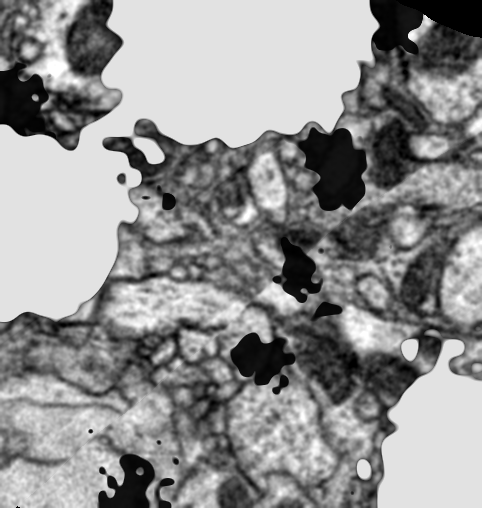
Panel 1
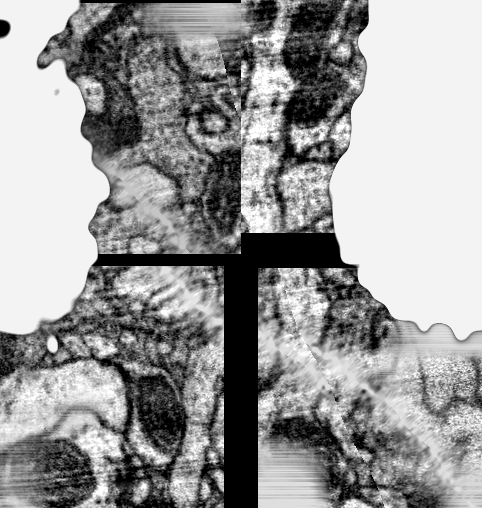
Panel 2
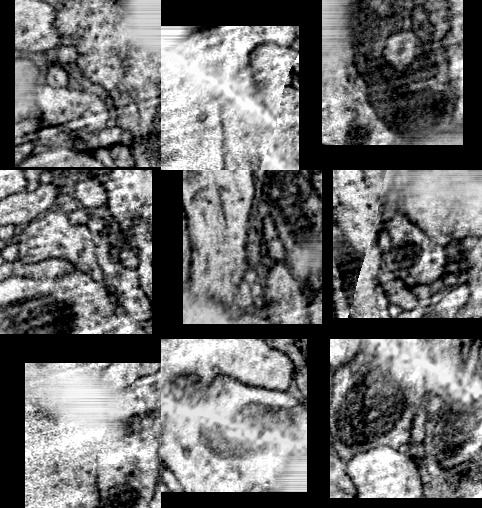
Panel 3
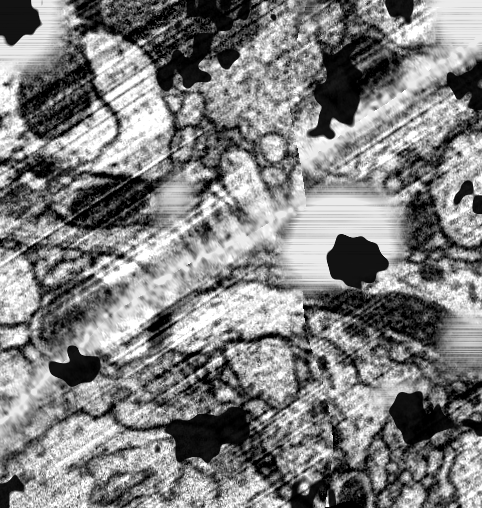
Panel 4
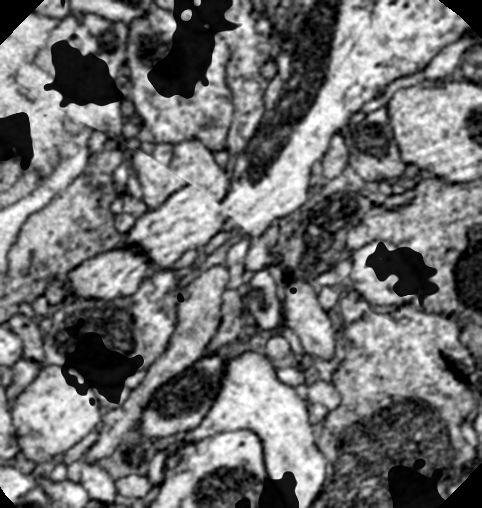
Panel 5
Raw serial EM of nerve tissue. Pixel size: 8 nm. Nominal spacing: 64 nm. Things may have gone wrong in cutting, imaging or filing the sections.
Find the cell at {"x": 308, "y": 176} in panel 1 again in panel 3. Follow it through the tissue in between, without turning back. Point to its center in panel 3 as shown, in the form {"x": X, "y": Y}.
{"x": 56, "y": 77}

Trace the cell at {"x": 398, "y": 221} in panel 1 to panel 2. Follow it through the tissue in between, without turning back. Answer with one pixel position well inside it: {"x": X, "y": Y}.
{"x": 213, "y": 123}

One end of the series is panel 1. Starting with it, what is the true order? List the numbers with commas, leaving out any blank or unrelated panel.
1, 2, 4, 5, 3

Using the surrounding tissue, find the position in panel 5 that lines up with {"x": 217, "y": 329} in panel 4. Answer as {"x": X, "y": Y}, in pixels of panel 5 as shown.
{"x": 158, "y": 227}

